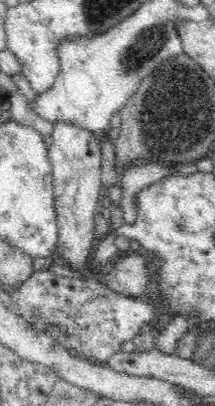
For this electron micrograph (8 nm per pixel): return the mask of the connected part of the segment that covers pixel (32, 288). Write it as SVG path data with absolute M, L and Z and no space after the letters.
M44 267L34 271L28 280L17 290L17 304L20 316L26 319L36 330L50 335L58 344L64 345L68 350L74 348L83 358L99 364L106 364L108 358L121 350L122 342L131 341L144 326L152 320L158 320L164 315L164 308L158 310L148 302L135 300L133 297L118 294L106 288L99 275L88 275L82 278L69 278L56 275Z

